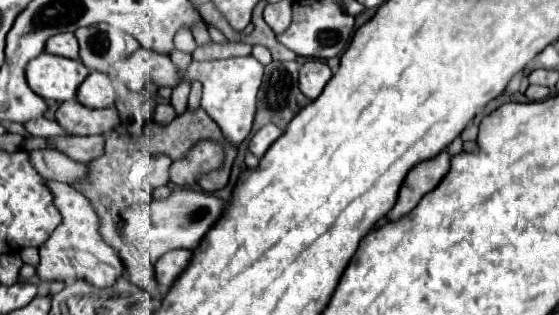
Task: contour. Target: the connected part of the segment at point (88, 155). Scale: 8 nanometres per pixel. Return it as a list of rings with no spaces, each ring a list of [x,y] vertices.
[[[64,136],[50,138],[50,144],[76,162],[90,164],[104,154],[104,136]]]

